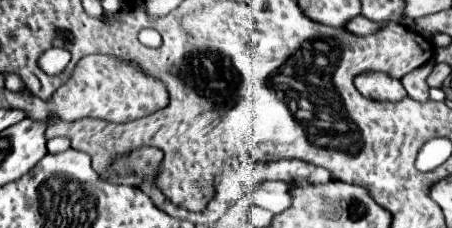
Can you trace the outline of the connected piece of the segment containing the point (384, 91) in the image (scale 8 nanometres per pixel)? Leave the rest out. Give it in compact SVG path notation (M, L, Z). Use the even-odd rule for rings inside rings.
M363 72L355 78L355 86L363 96L374 100L396 102L407 96L401 80L385 72Z

